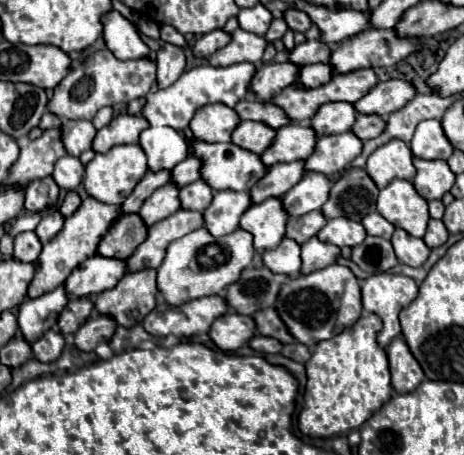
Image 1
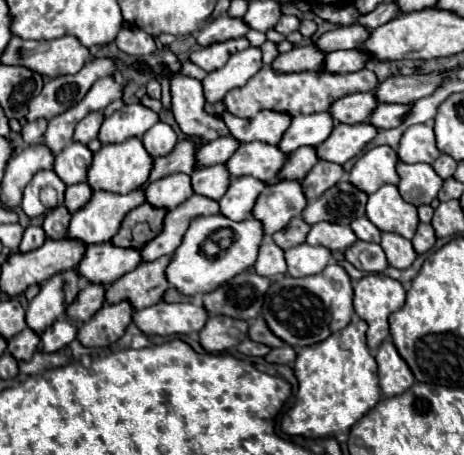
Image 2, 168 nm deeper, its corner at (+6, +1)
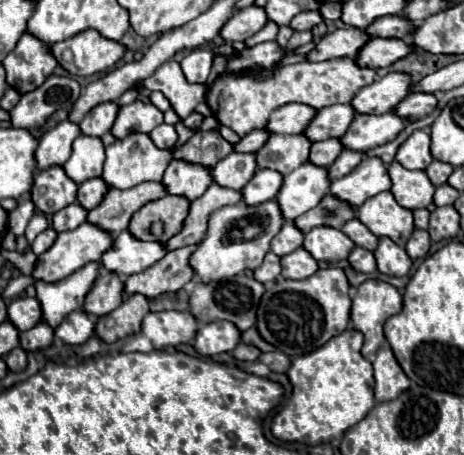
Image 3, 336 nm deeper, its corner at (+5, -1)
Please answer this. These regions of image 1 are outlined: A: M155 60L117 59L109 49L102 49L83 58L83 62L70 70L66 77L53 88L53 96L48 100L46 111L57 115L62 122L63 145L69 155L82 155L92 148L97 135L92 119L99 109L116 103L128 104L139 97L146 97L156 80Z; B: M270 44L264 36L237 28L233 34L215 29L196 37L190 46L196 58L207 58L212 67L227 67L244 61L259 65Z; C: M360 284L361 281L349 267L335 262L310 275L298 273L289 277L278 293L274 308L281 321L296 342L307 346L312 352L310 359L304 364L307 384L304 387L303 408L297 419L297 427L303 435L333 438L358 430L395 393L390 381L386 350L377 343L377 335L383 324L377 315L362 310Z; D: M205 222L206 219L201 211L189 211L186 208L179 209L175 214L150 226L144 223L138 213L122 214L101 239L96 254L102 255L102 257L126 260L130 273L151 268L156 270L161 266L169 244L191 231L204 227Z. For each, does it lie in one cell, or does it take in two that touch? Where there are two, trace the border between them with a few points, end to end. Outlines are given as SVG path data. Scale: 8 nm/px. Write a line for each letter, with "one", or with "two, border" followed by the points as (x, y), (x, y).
A: two, border (91, 120), (76, 118), (63, 121)
B: two, border (232, 34), (229, 42), (215, 50), (208, 58)
C: two, border (363, 311), (349, 328), (345, 328), (330, 338), (321, 340), (311, 351)
D: two, border (148, 226), (146, 236), (126, 260)

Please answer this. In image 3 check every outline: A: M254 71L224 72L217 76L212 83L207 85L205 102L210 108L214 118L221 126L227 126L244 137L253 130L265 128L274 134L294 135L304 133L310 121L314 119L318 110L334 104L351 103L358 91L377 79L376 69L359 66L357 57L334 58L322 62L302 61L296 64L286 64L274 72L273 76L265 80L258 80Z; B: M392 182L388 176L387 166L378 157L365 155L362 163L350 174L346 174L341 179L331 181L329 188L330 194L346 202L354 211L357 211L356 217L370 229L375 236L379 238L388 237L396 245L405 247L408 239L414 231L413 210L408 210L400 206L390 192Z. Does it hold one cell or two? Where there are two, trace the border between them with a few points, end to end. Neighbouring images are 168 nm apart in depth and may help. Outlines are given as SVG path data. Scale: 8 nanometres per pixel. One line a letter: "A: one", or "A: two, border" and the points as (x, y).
A: two, border (317, 110), (307, 103), (295, 101), (285, 103), (277, 107), (270, 114), (265, 127)
B: two, border (389, 191), (385, 190), (376, 193), (357, 211)

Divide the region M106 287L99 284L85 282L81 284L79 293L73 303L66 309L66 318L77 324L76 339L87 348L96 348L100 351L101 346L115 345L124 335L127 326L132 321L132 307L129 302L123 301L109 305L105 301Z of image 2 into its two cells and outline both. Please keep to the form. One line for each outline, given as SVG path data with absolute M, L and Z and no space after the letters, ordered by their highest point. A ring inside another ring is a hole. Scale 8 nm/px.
M85 282L73 303L66 309L66 318L76 324L88 322L106 303L106 287Z
M129 302L104 304L88 322L77 324L76 339L87 348L115 345L124 335L132 321L132 307Z

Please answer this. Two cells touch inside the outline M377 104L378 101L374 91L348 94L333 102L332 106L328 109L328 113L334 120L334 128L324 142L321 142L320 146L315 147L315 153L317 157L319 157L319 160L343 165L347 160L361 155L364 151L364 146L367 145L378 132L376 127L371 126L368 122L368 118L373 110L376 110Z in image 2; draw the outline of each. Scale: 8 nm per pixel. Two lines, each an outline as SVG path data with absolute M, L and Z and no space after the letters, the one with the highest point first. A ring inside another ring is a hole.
M374 91L356 92L333 102L328 113L334 123L361 124L368 121L373 110L376 110L377 104Z
M368 121L361 124L334 123L333 131L320 146L315 147L315 153L319 160L343 165L347 160L361 155L364 146L377 132L376 127Z

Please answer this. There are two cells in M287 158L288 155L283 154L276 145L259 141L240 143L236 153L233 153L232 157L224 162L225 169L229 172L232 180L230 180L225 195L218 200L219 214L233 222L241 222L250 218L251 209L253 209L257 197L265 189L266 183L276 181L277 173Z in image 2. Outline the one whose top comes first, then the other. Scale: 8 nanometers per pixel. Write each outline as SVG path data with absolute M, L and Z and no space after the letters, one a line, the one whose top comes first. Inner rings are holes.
M253 141L240 143L236 153L224 164L231 179L250 176L261 182L273 183L287 158L288 155L283 154L276 145Z
M250 176L232 178L225 195L218 200L219 214L233 222L247 220L250 218L251 209L257 197L265 189L265 185L266 182Z

